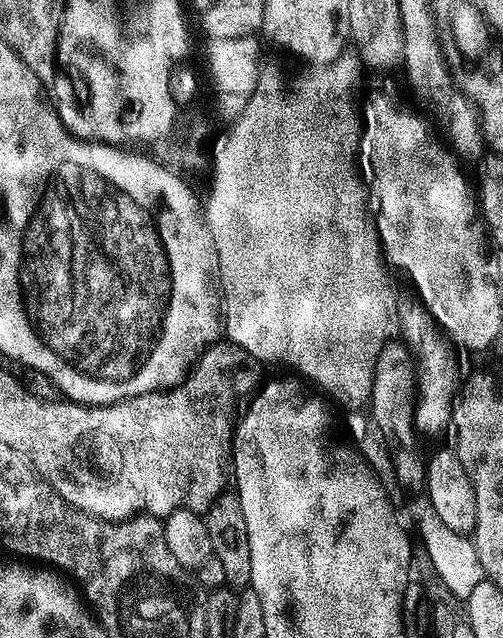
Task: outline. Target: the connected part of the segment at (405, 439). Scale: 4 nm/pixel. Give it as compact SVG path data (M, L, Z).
M403 341L388 343L378 353L378 361L374 369L374 381L372 382L372 407L371 422L380 427L381 431L395 446L408 451L418 440L416 430L416 360L412 352L408 350L408 344Z

